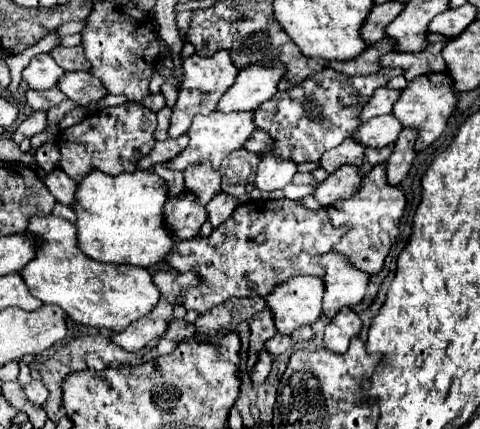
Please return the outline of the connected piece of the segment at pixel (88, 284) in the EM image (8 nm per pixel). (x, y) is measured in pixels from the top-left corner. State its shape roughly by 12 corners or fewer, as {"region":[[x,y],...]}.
{"region":[[50,214],[20,272],[74,322],[122,332],[158,304],[150,270],[104,264]]}

